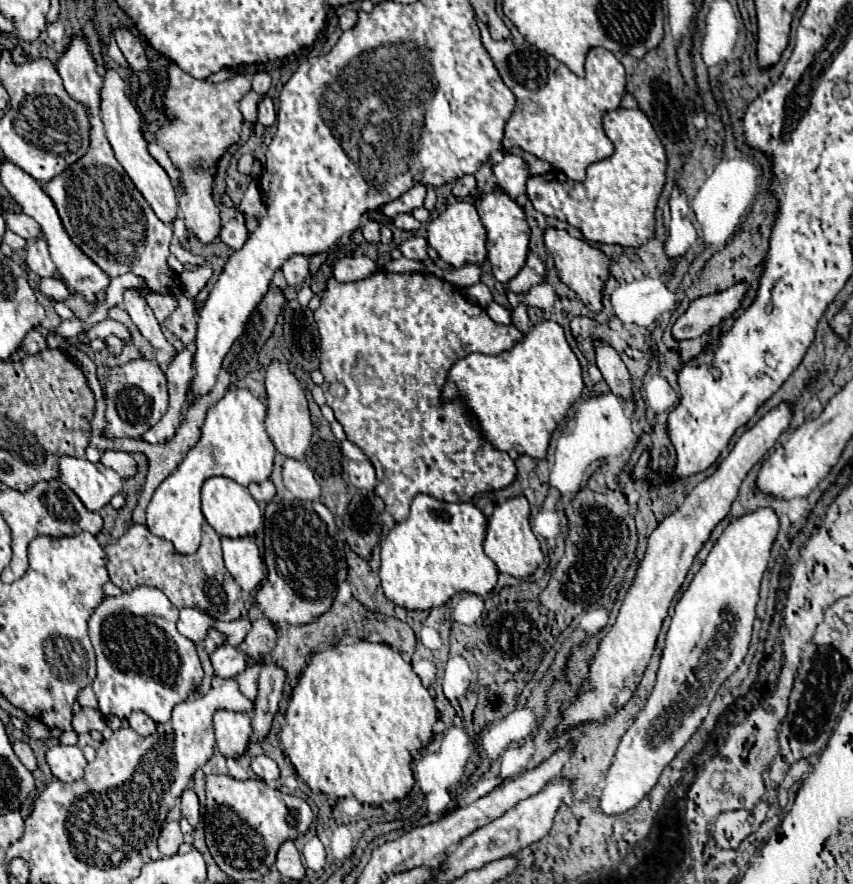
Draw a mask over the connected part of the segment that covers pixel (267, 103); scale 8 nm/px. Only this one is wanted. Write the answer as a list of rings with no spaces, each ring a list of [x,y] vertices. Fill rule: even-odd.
[[[265,94],[259,102],[259,124],[263,126],[271,126],[277,118],[277,112],[275,112],[275,106],[273,106],[273,98],[269,94]]]

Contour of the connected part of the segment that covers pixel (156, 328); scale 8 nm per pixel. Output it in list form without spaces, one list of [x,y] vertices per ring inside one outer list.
[[[129,288],[129,290],[125,290],[125,300],[121,306],[127,310],[127,314],[131,316],[131,320],[143,334],[143,338],[153,346],[153,350],[163,350],[169,354],[169,360],[173,360],[175,348],[163,336],[157,318],[153,316],[151,308],[145,304],[145,298],[141,298],[133,288]]]

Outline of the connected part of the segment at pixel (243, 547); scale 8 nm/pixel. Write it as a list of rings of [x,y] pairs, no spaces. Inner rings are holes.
[[[221,538],[225,568],[243,592],[255,590],[263,580],[265,564],[253,538]]]

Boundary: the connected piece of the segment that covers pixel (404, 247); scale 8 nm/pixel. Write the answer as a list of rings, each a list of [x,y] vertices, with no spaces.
[[[411,236],[409,240],[405,240],[399,246],[399,250],[409,260],[425,260],[427,258],[427,240],[425,238],[419,238],[419,236]]]

